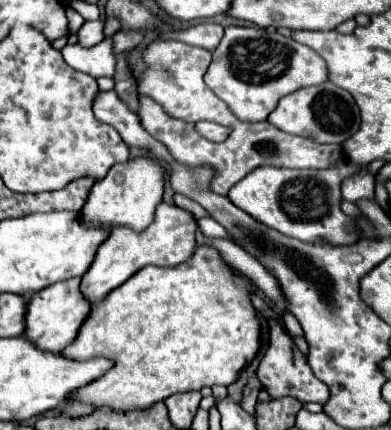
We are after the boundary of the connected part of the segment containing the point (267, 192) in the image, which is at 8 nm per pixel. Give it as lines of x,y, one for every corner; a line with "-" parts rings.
341,159
337,163
337,169
327,171
257,167
253,173
243,177
243,181
233,185
227,197
257,221
289,237
301,241
325,239
331,245
351,245
357,239
357,231
351,217
347,217
339,207
341,203
339,187
353,169
355,167
349,165
347,159

